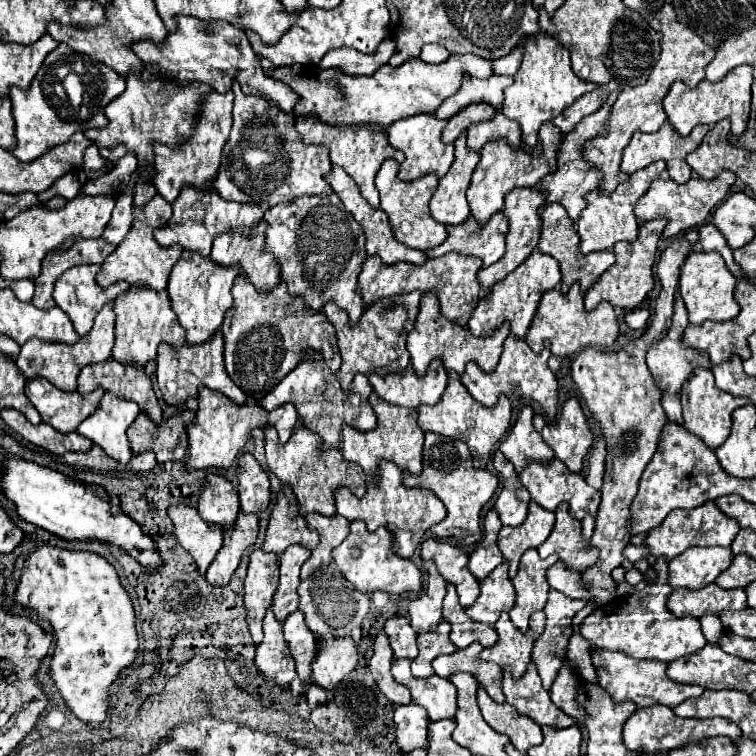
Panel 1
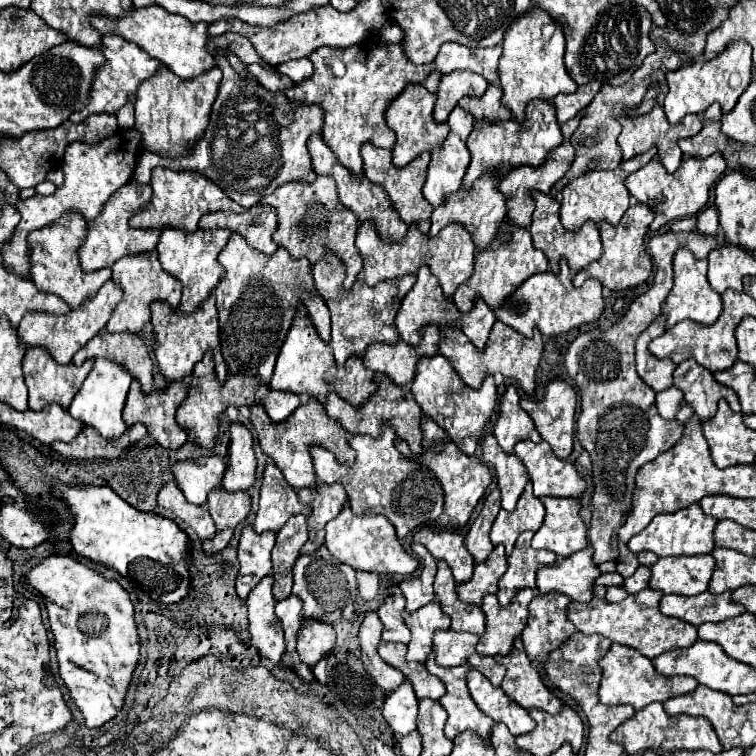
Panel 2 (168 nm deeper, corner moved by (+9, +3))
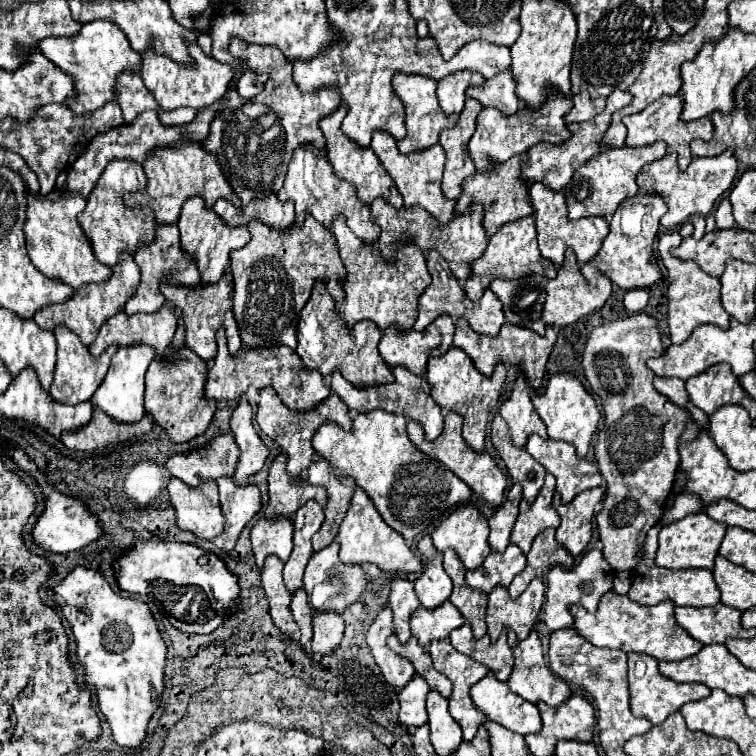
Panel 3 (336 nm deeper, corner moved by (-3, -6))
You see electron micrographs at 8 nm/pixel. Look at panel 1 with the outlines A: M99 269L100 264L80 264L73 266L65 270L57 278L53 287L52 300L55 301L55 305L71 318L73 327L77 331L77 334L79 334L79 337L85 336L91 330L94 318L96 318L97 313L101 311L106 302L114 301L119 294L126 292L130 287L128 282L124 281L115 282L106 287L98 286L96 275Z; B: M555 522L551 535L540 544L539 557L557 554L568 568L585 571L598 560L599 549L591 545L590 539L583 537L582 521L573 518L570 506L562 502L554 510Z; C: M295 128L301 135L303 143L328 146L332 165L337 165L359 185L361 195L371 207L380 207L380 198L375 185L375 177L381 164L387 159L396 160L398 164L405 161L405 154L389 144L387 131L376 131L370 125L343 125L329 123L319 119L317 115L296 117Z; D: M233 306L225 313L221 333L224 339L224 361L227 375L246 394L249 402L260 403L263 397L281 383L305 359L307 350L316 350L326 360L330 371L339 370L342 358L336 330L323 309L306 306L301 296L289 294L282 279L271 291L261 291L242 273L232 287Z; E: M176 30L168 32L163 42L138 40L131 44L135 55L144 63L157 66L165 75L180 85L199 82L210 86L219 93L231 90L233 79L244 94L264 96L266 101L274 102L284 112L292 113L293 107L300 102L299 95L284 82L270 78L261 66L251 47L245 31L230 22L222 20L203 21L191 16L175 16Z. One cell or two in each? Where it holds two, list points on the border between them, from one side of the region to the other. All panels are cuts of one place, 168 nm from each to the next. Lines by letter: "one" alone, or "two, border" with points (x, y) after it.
A: one
B: one
C: one
D: one
E: one

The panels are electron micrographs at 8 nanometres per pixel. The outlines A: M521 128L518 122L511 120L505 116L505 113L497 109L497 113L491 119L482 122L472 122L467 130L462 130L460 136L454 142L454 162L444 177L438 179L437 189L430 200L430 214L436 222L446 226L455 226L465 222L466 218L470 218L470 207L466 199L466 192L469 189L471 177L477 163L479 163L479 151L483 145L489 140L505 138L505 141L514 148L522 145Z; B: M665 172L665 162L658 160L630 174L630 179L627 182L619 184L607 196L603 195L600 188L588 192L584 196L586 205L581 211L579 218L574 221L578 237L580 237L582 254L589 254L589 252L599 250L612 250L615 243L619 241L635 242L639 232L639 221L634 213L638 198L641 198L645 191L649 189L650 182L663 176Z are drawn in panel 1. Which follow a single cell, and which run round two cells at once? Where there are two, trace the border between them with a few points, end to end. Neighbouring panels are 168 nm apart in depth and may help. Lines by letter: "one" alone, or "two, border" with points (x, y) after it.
A: two, border (466, 131), (467, 145), (478, 151)
B: one

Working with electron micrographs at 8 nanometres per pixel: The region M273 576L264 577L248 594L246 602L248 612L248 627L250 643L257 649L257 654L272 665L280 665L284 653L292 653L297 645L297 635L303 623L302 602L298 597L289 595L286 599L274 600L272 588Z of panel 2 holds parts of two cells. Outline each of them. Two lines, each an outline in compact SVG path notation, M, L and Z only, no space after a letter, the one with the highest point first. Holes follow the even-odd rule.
M273 576L264 577L248 594L246 602L250 643L257 649L257 654L272 665L280 665L286 653L286 639L280 619L275 612L272 588Z
M289 595L286 599L278 600L275 612L280 619L286 639L286 651L292 653L297 645L297 635L303 623L302 602L298 597Z

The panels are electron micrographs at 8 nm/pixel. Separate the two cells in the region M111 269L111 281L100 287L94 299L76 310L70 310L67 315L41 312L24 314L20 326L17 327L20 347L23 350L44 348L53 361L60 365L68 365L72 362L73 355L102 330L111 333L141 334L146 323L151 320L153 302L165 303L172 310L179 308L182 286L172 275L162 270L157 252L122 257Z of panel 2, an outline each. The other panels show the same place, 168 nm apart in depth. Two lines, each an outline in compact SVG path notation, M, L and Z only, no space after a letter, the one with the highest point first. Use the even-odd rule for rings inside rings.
M157 252L122 257L111 269L113 274L111 281L120 287L123 297L112 312L106 331L141 334L146 323L151 320L151 305L155 301L167 304L172 310L179 308L182 286L178 280L172 278L172 275L162 270Z
M107 281L100 287L94 299L89 300L76 310L70 310L67 315L53 315L51 313L32 312L24 314L17 327L17 336L20 347L23 350L35 347L44 348L51 355L53 361L60 365L68 365L72 362L81 347L84 347L90 339L99 335L100 331L105 330L108 321L112 318L112 312L116 305L120 303L123 291L113 281Z

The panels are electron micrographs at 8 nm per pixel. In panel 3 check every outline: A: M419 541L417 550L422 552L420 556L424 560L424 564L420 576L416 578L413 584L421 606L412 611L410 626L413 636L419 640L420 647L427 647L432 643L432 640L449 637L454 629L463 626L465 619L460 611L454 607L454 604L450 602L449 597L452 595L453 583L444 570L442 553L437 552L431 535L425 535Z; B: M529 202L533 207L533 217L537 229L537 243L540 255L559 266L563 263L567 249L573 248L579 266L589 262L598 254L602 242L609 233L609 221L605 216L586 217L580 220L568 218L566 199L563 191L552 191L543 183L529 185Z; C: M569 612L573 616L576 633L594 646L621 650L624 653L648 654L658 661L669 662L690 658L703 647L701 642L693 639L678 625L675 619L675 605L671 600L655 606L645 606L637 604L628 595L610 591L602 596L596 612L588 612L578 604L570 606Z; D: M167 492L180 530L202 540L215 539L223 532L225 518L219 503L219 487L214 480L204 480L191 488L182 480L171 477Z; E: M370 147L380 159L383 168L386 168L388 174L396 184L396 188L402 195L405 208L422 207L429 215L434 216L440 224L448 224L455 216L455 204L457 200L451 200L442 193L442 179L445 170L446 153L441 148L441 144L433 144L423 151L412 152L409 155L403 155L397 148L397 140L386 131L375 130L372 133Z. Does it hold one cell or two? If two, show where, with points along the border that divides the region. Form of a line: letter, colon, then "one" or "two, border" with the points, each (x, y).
A: two, border (448, 599), (445, 599), (438, 606), (431, 609), (421, 605)
B: one
C: one
D: one
E: one

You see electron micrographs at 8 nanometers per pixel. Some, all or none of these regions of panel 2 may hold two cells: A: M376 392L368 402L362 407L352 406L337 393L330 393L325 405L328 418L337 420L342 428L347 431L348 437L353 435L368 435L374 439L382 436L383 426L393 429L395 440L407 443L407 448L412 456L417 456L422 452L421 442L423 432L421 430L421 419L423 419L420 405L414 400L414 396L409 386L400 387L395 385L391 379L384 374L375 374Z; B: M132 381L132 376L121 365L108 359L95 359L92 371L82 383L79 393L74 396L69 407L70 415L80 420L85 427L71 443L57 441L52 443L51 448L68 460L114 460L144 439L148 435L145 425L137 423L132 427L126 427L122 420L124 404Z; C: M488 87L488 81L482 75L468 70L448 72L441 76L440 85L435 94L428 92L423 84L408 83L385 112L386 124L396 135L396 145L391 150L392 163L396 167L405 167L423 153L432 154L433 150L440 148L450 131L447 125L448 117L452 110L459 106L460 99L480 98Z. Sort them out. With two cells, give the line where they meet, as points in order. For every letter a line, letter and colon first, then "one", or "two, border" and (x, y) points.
A: one
B: two, border (85, 426), (91, 426), (107, 440), (117, 439), (127, 427)
C: two, border (435, 94), (436, 99), (432, 117), (438, 123), (446, 122)

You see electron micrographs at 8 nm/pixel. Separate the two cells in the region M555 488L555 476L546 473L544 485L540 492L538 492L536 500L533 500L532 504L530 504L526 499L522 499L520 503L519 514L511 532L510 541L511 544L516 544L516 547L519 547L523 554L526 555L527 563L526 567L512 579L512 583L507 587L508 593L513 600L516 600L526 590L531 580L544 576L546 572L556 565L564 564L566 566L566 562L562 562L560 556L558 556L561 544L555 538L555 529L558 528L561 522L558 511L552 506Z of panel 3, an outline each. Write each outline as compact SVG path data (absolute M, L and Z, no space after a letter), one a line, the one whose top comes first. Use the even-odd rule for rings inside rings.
M550 473L545 474L545 482L536 500L530 504L522 499L519 514L511 532L511 544L516 544L524 555L528 554L534 538L542 530L552 527L558 528L561 519L558 511L552 506L552 497L556 488L556 478Z
M552 527L542 530L534 538L530 551L526 554L526 567L512 579L512 583L507 587L508 593L513 600L516 600L526 590L531 580L544 576L556 565L564 564L566 566L566 562L562 562L560 556L558 556L560 546L561 544L555 538L555 528Z

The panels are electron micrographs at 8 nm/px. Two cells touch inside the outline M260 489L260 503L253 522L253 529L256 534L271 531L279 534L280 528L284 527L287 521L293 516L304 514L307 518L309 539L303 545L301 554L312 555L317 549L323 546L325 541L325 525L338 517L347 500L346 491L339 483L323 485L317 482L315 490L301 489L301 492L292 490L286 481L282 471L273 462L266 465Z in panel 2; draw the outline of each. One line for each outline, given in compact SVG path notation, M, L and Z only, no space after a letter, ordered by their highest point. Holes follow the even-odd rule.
M273 462L266 465L260 489L260 503L253 522L256 534L271 531L279 534L280 528L293 516L311 514L311 508L300 502L282 471Z
M317 482L315 490L301 489L297 492L300 502L311 508L307 517L309 539L303 545L301 554L312 555L323 546L325 525L338 517L347 500L346 491L339 483L323 485Z

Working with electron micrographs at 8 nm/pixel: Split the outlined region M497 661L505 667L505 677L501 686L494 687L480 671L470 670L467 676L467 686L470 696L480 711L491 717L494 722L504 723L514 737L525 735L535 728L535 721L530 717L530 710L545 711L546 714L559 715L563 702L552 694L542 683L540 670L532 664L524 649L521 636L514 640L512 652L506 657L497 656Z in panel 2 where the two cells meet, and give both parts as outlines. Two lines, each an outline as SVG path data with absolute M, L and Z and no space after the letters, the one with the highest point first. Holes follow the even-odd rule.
M521 636L514 640L512 652L508 656L496 658L505 667L502 691L512 702L528 711L540 710L546 714L559 715L563 702L542 683L540 670L528 658Z
M472 668L468 672L467 686L478 709L494 722L504 723L515 738L535 728L535 721L530 717L530 712L512 702L501 686L494 687L480 671Z

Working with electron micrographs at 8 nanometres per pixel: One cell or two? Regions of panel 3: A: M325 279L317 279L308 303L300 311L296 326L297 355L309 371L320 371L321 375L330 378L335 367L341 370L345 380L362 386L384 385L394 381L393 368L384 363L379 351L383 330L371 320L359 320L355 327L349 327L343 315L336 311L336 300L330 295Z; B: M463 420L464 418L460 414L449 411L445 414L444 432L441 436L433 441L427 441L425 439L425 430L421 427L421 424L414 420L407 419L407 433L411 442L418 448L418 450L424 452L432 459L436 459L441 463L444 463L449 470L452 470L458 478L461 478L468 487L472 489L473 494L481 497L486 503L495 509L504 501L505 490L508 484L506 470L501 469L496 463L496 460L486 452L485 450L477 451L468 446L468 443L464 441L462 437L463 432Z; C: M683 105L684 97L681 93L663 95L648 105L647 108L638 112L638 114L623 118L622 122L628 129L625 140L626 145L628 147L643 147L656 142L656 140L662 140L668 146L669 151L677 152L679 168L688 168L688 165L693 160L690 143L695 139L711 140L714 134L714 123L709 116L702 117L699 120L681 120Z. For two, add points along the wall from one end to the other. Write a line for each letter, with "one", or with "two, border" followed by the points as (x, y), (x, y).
A: one
B: one
C: one

